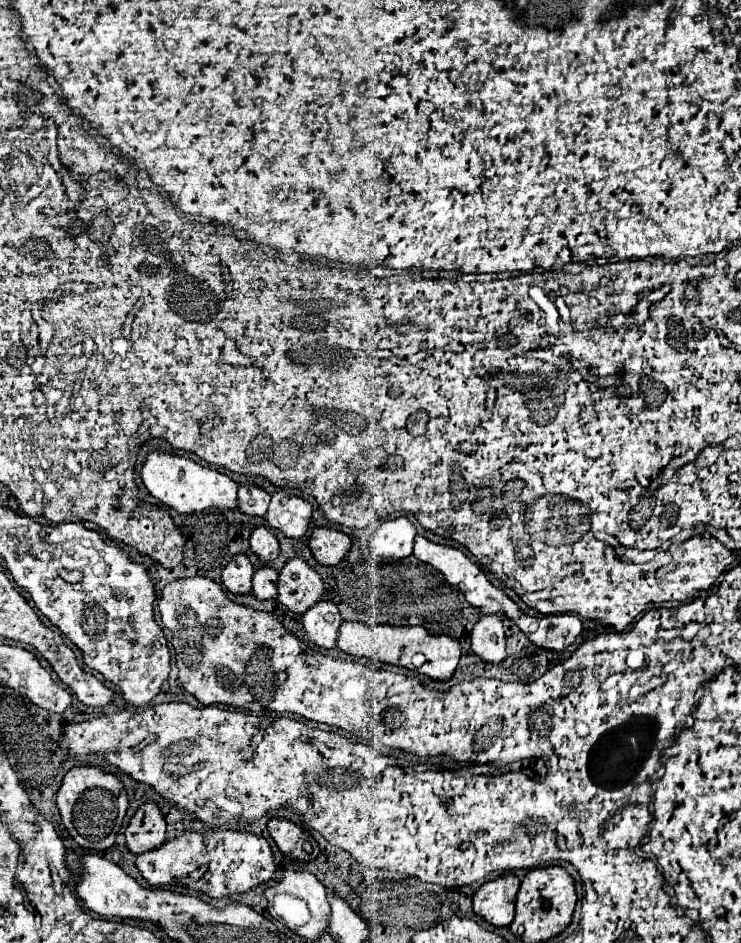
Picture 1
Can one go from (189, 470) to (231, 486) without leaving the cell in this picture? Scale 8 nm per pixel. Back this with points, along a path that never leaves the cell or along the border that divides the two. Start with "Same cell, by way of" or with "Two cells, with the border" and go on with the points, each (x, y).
Same cell, by way of (218, 488)

